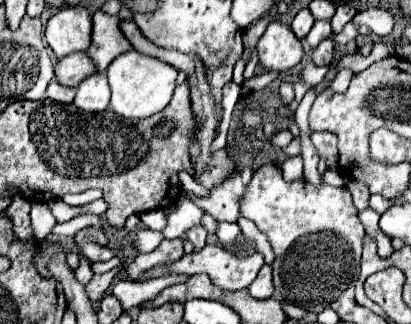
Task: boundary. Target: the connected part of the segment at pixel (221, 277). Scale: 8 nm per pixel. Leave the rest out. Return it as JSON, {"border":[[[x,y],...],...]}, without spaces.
{"border":[[[206,244],[204,250],[200,250],[200,252],[184,254],[180,260],[176,260],[172,264],[164,264],[164,266],[156,266],[152,270],[146,270],[138,278],[138,282],[146,282],[146,280],[158,278],[162,274],[188,274],[188,276],[192,276],[192,274],[202,274],[204,272],[214,280],[214,284],[218,284],[224,290],[242,290],[242,288],[248,288],[256,280],[262,266],[264,266],[264,256],[260,252],[254,252],[248,258],[236,258],[236,254],[232,250],[226,250],[224,246]]]}

